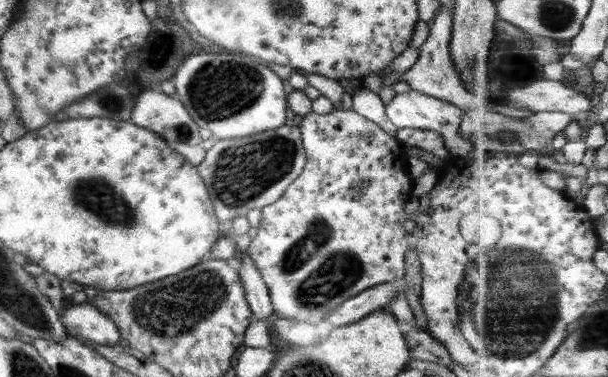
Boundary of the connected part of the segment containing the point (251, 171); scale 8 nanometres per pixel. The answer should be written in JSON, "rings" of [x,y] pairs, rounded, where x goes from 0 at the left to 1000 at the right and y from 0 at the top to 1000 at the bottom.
{"rings":[[[484,324],[400,366],[357,371],[339,398],[337,422],[324,440],[324,454],[363,594],[390,573],[405,573],[410,557],[449,541],[497,462],[502,435],[493,337]]]}

